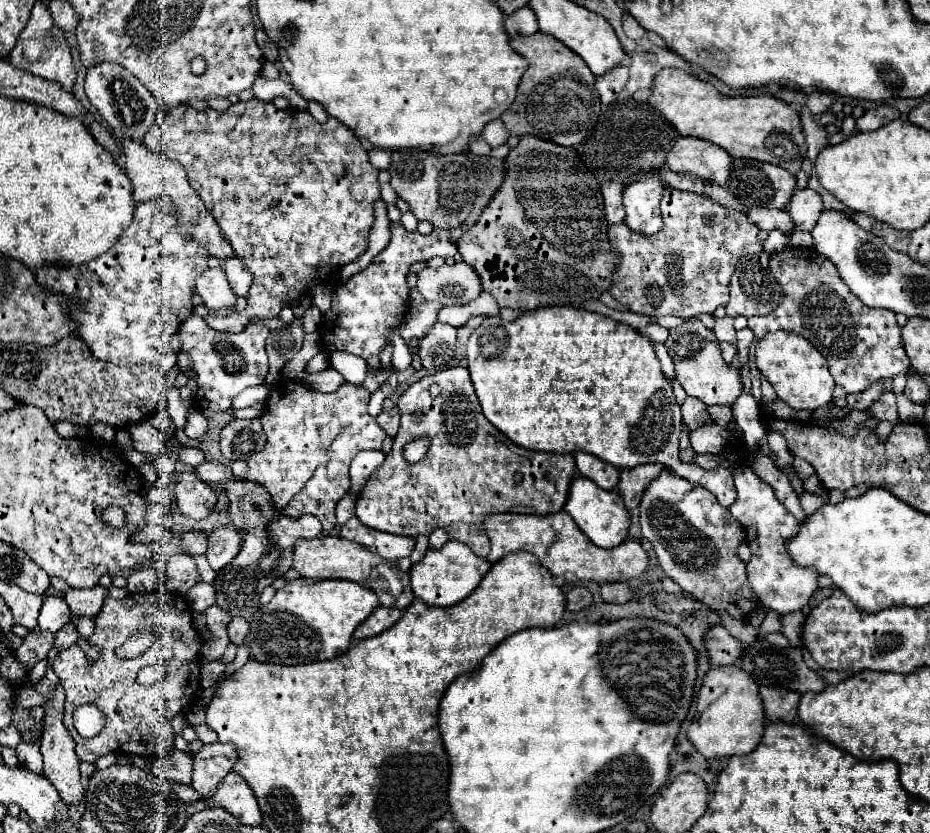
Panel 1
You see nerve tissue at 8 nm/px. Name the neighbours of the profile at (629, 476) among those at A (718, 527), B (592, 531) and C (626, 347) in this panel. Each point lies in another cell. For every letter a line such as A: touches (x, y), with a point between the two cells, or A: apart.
A: touches (648, 486)
B: touches (624, 501)
C: touches (646, 463)

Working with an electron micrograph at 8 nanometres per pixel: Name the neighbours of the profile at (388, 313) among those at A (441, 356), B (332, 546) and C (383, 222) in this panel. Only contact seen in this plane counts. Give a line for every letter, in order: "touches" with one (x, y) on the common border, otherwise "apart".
A: apart
B: apart
C: touches (372, 258)

